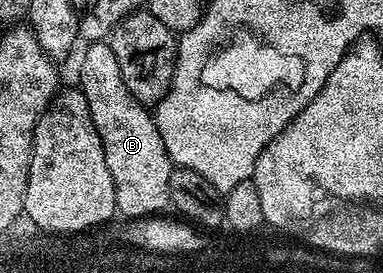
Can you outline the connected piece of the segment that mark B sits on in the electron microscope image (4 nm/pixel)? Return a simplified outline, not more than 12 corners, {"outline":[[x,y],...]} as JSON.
{"outline":[[111,43],[78,87],[116,211],[163,213],[174,165],[155,115],[126,90]]}

